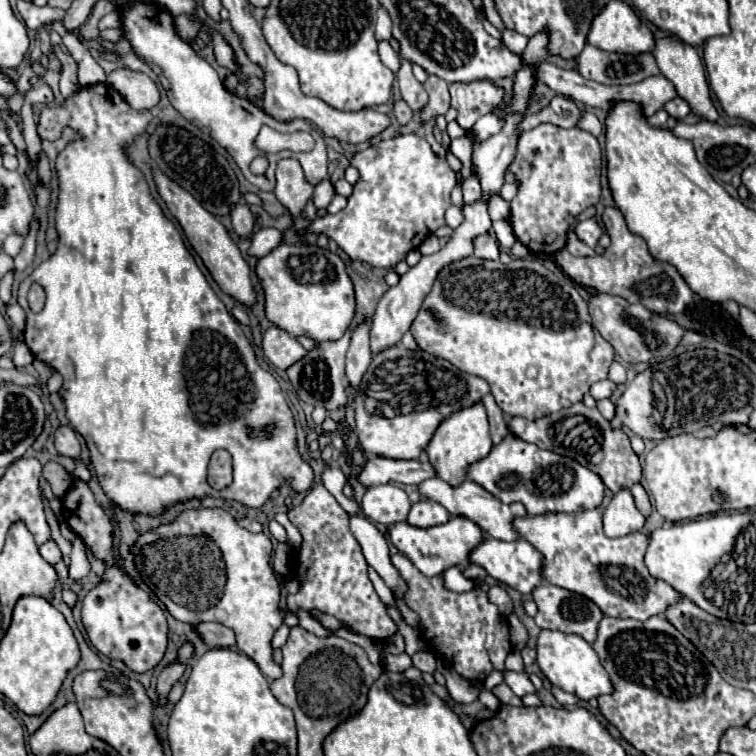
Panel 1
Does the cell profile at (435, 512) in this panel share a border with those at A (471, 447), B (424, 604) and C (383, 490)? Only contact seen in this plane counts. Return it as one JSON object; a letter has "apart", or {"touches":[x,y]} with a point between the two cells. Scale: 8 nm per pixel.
{"A":"apart","B":"apart","C":{"touches":[409,511]}}

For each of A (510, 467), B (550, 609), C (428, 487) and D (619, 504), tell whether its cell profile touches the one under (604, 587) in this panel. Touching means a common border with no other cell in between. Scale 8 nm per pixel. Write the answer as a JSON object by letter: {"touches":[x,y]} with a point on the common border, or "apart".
{"A":{"touches":[561,512]},"B":{"touches":[577,593]},"C":{"touches":[514,528]},"D":{"touches":[621,535]}}

